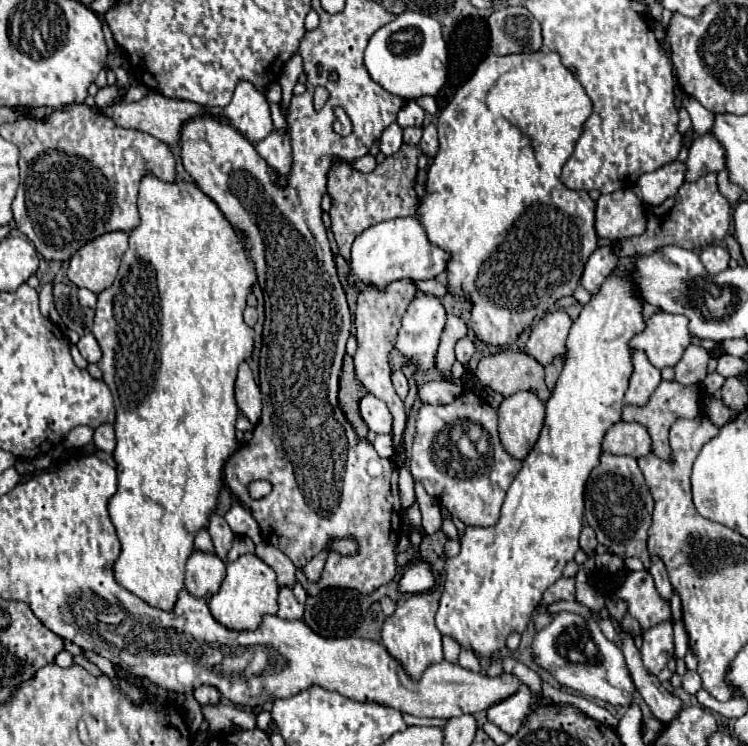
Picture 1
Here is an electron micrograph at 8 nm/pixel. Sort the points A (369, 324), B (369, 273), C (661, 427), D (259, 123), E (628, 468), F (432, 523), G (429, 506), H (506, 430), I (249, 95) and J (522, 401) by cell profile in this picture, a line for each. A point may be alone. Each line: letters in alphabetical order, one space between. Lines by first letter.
A
B
C
D I
E
F G
H J

